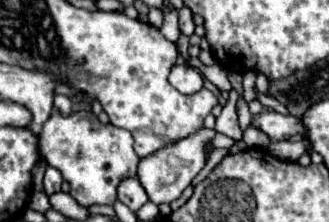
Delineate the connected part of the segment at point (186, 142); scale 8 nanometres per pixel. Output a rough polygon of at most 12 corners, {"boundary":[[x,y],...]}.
{"boundary":[[214,129],[140,159],[138,181],[156,205],[182,195],[206,165]]}

